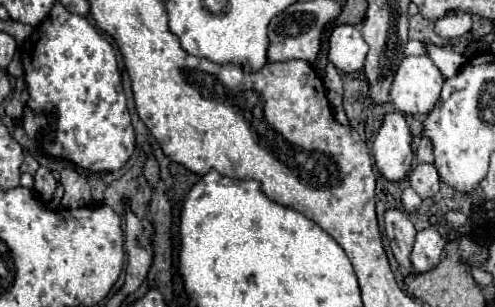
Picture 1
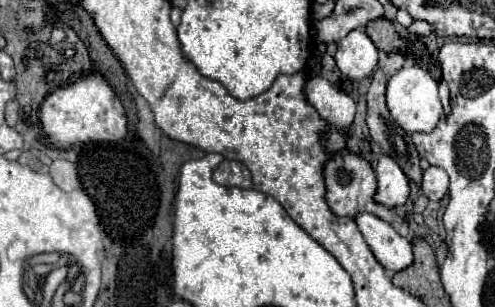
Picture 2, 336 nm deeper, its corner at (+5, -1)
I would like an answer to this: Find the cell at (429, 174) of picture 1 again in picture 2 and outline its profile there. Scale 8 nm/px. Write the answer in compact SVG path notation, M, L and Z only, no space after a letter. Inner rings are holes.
M429 167L423 173L423 181L421 181L421 191L425 197L429 199L443 199L447 195L449 189L449 177L441 167Z

